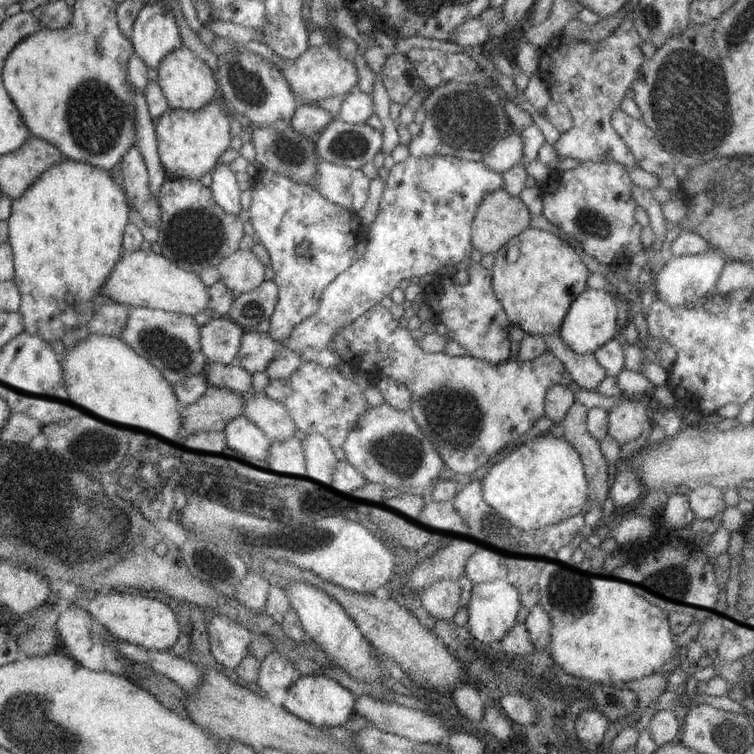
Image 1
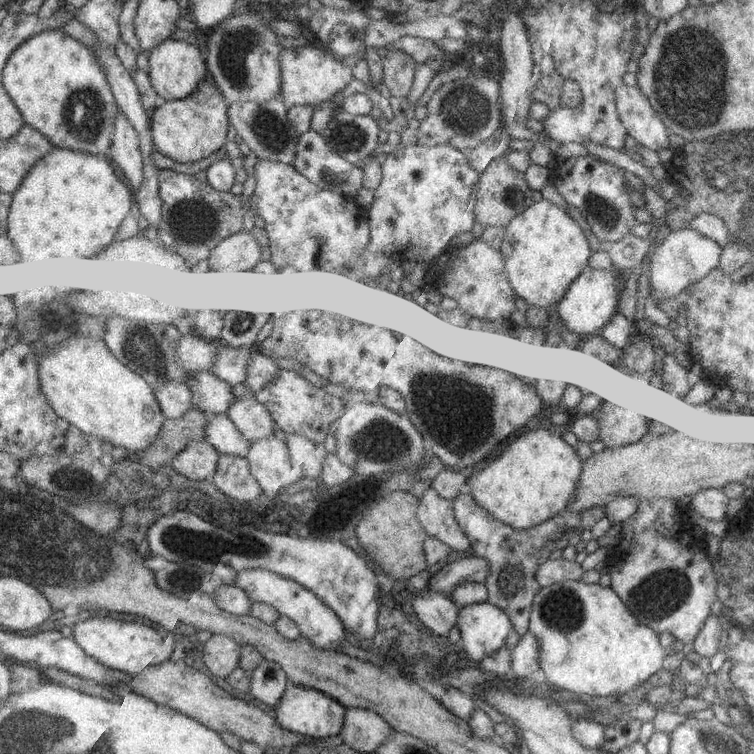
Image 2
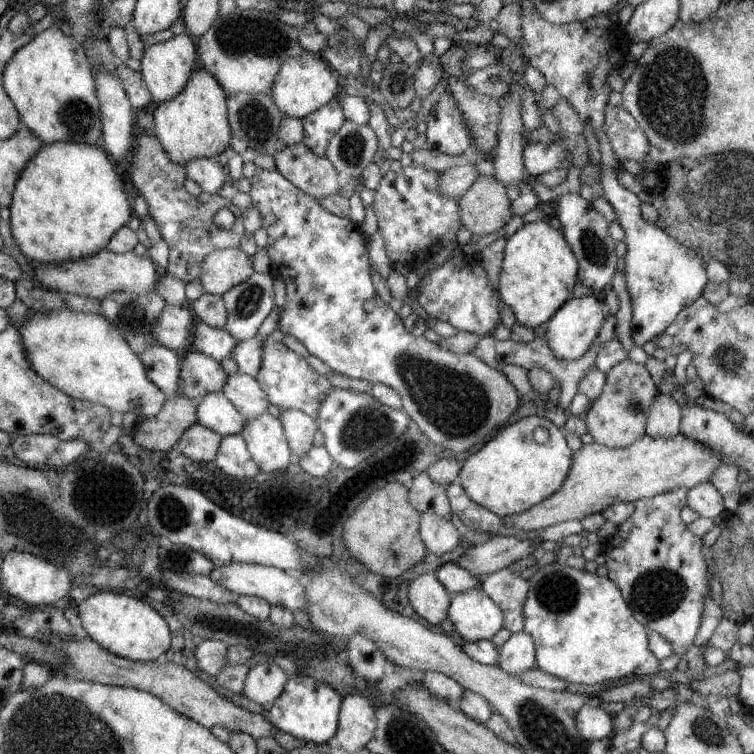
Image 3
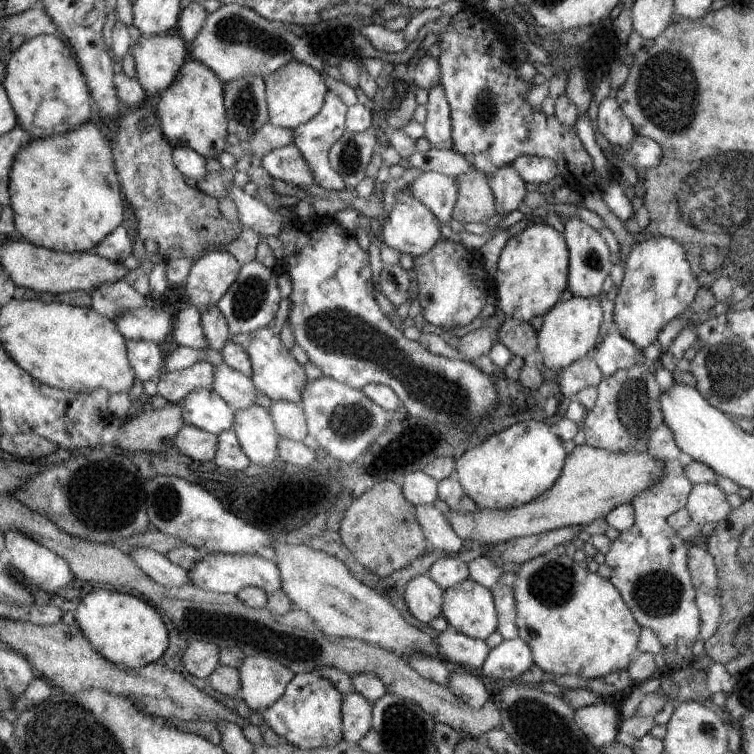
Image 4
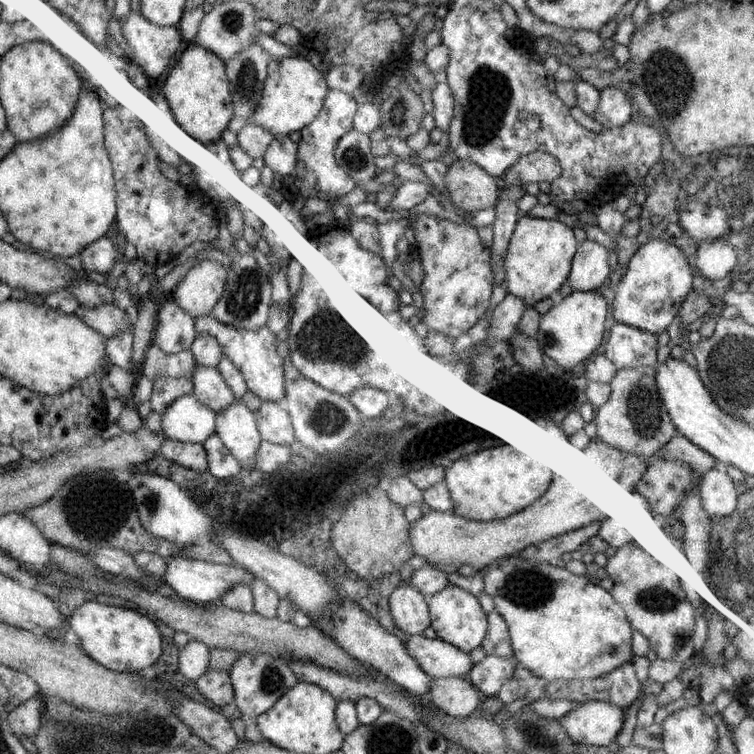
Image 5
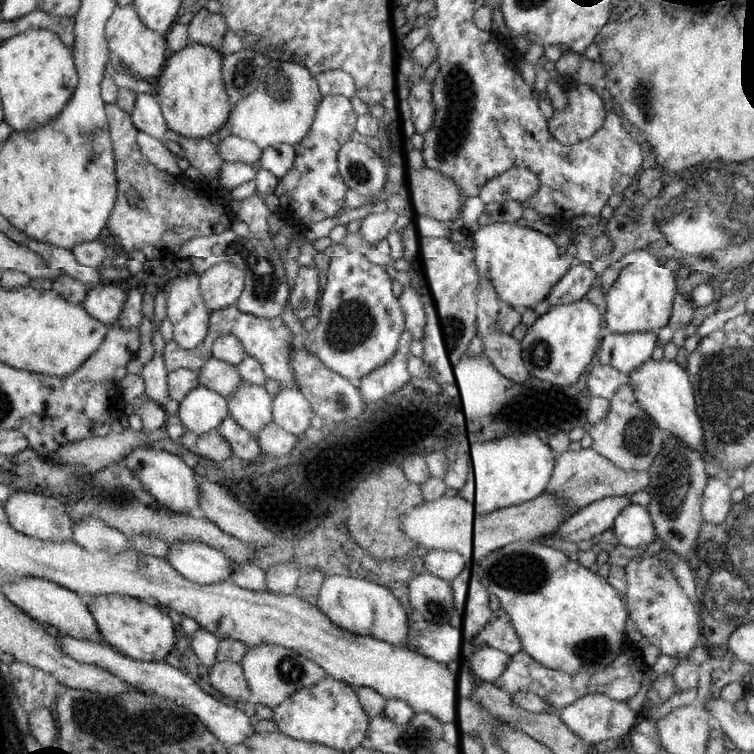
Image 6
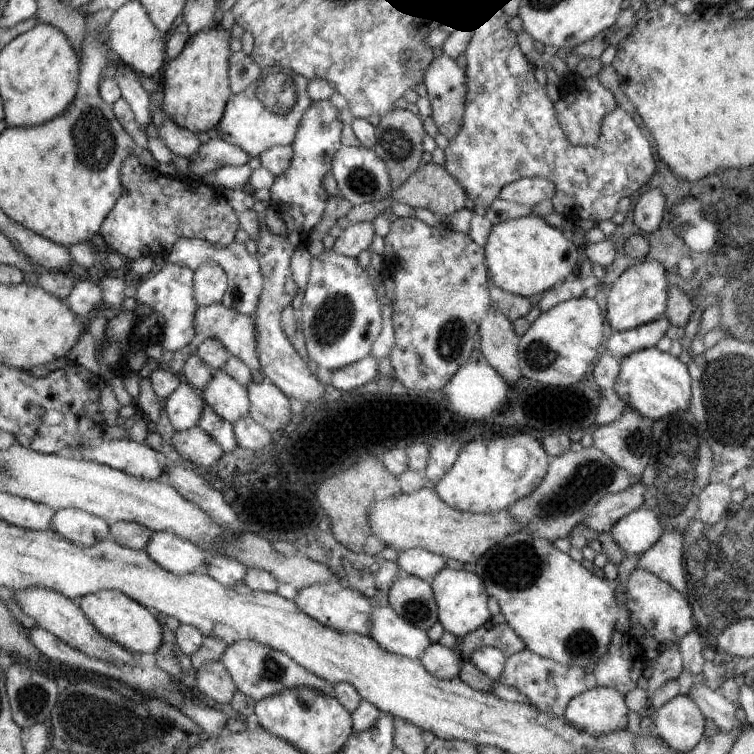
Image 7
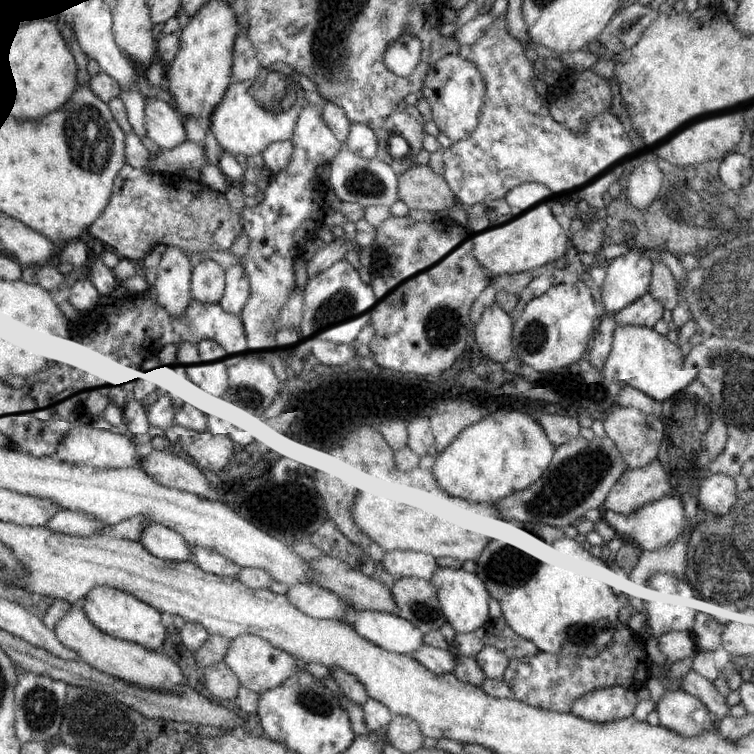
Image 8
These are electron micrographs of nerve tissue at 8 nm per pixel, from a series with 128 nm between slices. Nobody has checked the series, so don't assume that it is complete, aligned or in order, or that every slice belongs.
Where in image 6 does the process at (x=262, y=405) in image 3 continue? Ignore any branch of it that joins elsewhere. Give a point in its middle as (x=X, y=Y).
(x=218, y=376)

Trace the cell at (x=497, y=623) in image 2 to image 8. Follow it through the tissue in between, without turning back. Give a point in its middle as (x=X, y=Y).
(x=464, y=598)

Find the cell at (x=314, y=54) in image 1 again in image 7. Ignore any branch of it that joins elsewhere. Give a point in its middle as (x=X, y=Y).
(x=267, y=114)

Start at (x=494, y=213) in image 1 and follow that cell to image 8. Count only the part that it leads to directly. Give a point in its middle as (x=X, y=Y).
(x=423, y=189)

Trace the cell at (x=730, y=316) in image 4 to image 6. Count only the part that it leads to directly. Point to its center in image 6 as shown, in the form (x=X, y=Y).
(x=740, y=385)

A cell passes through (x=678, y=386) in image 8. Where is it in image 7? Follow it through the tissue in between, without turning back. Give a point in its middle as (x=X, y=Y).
(x=651, y=381)

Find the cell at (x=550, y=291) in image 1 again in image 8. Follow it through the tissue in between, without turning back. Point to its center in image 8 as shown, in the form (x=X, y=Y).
(x=514, y=233)

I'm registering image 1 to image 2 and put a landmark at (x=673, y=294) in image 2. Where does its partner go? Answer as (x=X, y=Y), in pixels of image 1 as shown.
(x=665, y=321)

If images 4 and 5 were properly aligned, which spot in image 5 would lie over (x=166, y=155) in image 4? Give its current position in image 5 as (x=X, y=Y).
(x=161, y=161)

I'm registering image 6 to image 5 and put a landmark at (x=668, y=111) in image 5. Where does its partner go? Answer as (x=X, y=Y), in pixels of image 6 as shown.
(x=648, y=121)

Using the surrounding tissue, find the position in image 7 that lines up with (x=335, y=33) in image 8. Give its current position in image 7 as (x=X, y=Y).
(x=339, y=37)

